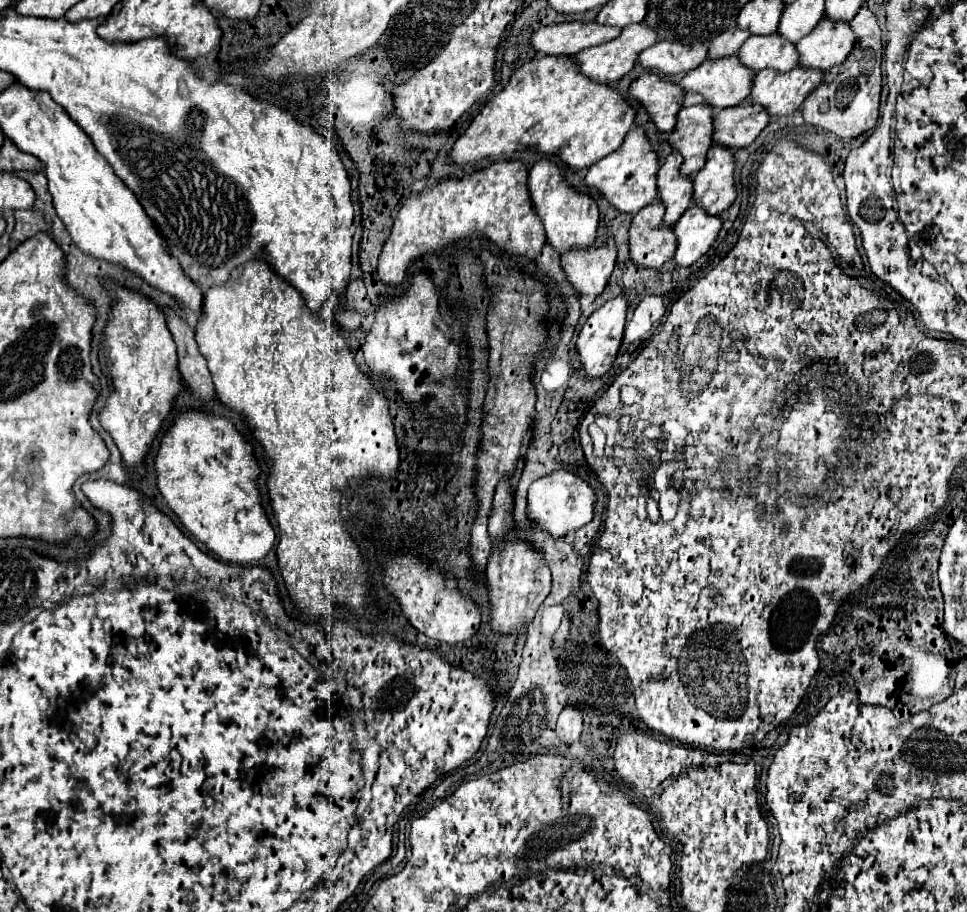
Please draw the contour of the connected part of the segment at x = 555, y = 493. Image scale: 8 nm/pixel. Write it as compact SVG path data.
M552 471L550 475L540 477L530 485L528 491L528 515L534 523L544 527L554 537L564 537L586 523L592 521L596 507L596 493L594 489L570 471Z

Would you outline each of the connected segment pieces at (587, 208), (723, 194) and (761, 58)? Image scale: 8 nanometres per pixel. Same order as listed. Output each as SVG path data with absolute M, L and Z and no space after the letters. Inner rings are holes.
M540 159L538 163L534 163L534 167L530 169L528 189L532 195L532 205L544 221L546 239L554 249L564 253L570 249L588 247L594 241L598 229L598 205L590 195L584 195L570 185L558 163L554 163L552 159Z
M714 143L708 151L706 165L694 177L694 199L706 209L706 213L718 215L734 203L734 169L734 153L728 147Z
M780 33L770 35L752 35L738 53L740 61L754 69L776 69L776 71L790 71L798 65L798 51L794 43L788 43Z

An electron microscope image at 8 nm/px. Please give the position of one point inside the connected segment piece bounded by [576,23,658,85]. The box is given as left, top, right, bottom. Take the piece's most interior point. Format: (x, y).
(607, 63)

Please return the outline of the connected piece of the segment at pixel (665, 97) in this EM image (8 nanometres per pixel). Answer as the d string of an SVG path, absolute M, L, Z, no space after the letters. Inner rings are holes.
M644 73L630 85L630 93L648 109L658 131L668 133L674 129L678 111L682 109L686 95L680 85L666 81L660 75Z

